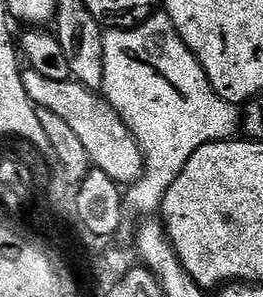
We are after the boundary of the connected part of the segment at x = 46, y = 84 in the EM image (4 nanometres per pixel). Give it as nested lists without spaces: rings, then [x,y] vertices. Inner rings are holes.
[[[30,68],[23,70],[23,83],[25,92],[29,92],[29,100],[36,108],[61,116],[61,120],[81,136],[81,144],[85,144],[85,152],[89,152],[94,169],[105,172],[105,176],[120,184],[130,184],[143,177],[145,167],[141,148],[125,120],[121,120],[106,98],[74,80],[45,80],[41,72]]]

